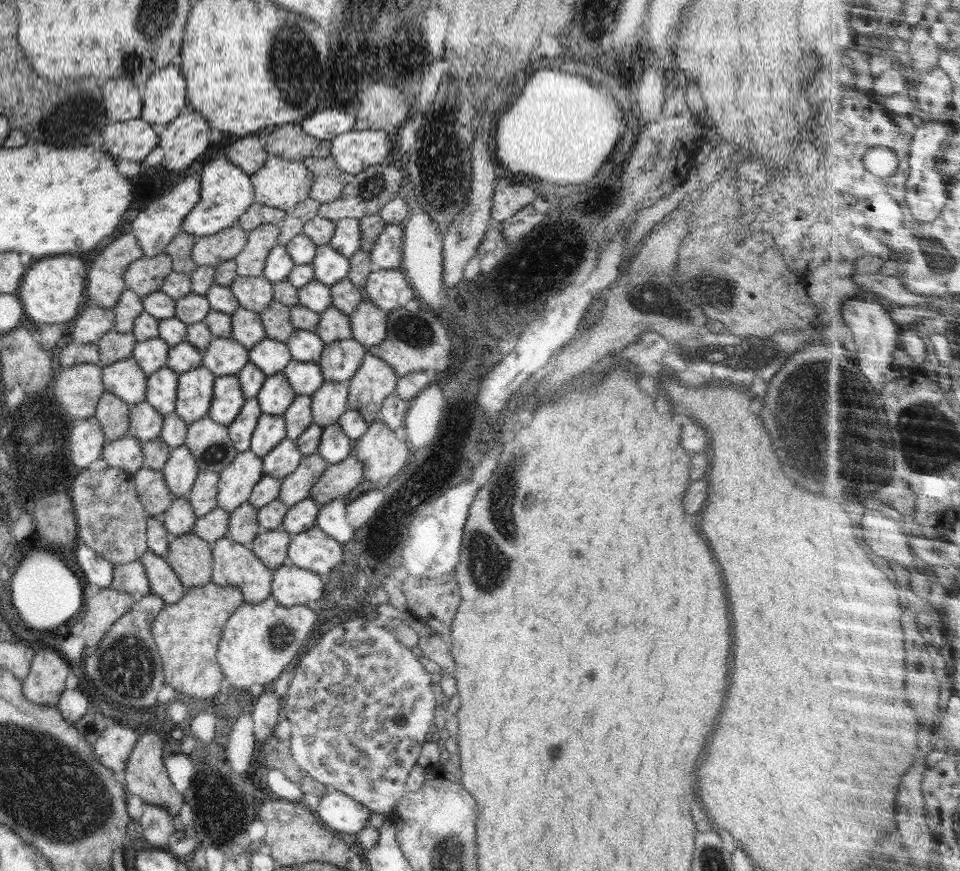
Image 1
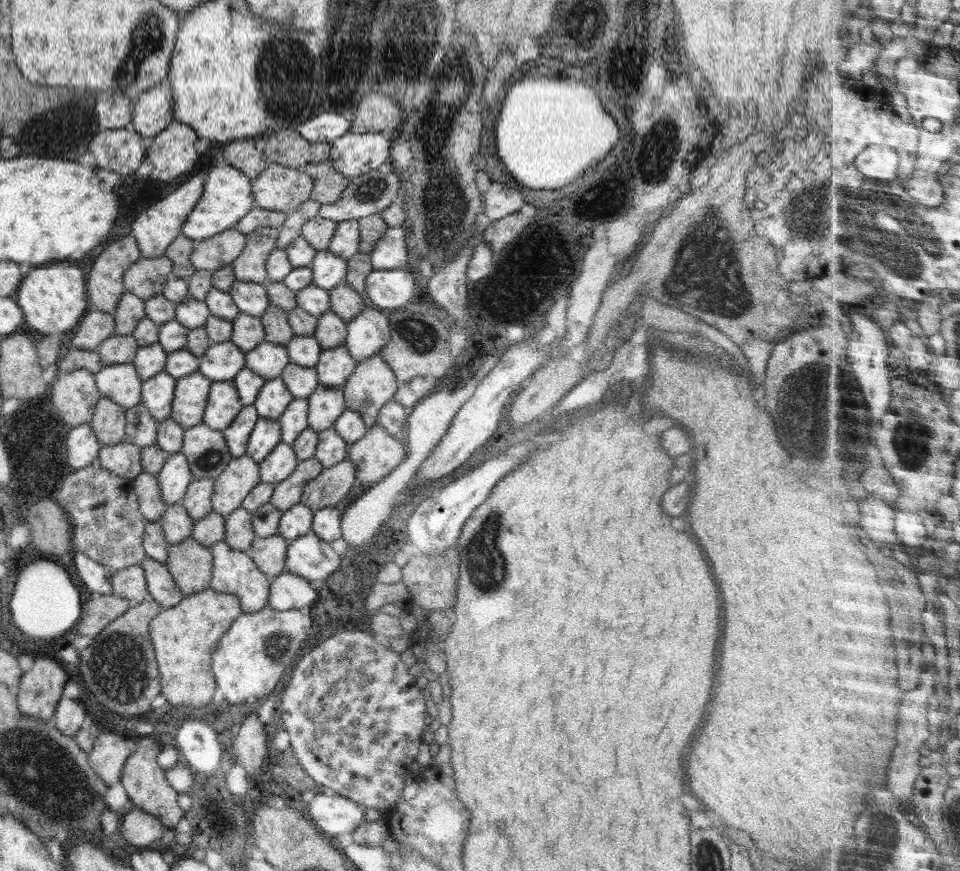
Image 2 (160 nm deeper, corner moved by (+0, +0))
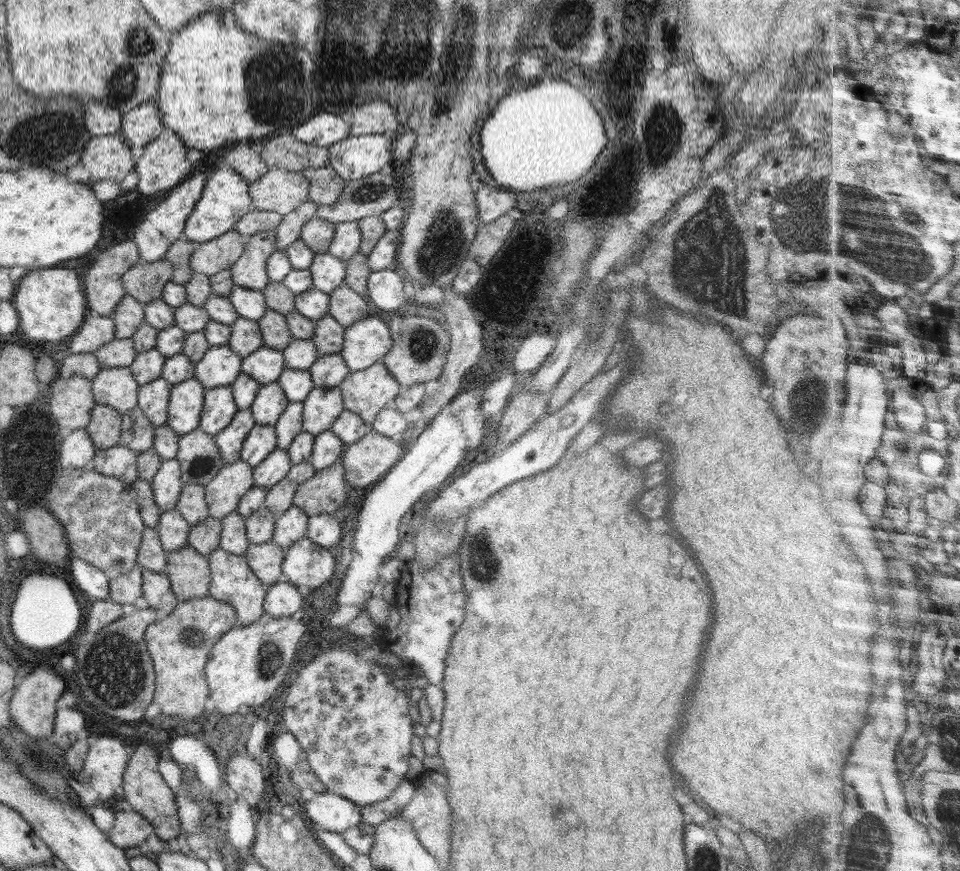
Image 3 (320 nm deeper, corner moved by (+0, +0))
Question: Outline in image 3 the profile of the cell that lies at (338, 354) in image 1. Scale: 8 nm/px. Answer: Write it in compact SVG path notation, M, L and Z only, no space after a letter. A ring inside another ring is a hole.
M340 353L319 356L309 369L315 387L338 387L349 371Z

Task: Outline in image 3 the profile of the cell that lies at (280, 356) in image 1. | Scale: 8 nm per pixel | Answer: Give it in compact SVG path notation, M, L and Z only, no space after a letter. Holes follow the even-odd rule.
M262 346L243 359L242 373L261 385L267 385L278 381L285 366L282 351Z

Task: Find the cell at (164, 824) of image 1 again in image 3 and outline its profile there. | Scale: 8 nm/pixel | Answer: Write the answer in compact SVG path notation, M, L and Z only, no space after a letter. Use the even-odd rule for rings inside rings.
M134 810L119 811L115 814L114 828L110 832L109 842L120 849L144 847L148 836L155 833L152 824Z

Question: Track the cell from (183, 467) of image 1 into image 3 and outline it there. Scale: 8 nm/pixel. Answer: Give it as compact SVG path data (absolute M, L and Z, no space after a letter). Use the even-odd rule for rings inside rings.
M175 458L163 459L158 472L150 481L155 503L162 513L177 505L184 486L180 473L180 465Z

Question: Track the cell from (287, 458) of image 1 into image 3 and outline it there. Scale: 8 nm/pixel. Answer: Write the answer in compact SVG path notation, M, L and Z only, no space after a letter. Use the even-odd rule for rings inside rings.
M276 448L253 468L254 487L270 489L280 482L293 467L286 450Z

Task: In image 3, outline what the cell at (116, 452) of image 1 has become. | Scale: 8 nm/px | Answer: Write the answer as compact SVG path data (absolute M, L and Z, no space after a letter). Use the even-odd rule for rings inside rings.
M123 444L97 449L93 456L94 470L132 484L138 479L137 453Z

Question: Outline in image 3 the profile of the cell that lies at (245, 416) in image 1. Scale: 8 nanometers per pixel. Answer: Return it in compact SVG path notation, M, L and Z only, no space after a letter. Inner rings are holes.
M250 410L238 411L230 424L214 436L215 443L221 452L221 458L225 463L240 460L244 439L255 423Z

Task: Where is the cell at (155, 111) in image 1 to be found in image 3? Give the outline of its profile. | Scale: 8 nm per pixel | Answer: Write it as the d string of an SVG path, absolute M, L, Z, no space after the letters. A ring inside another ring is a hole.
M150 99L133 108L121 118L121 136L128 143L128 147L136 152L154 141L165 128L156 99Z

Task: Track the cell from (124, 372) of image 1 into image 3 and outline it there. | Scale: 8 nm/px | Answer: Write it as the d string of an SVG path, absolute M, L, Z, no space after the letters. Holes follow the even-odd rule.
M128 367L102 369L91 380L91 391L95 402L110 406L120 414L137 407L139 388Z

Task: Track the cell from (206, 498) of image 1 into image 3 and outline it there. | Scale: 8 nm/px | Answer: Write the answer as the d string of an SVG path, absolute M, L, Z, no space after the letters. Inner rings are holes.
M185 484L175 509L190 525L204 522L209 517L205 501L205 485Z

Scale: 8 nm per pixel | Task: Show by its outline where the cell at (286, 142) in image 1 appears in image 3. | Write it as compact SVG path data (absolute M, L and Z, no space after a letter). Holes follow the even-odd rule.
M294 136L272 138L262 155L269 167L301 172L304 168L324 167L329 164L329 149L298 141Z

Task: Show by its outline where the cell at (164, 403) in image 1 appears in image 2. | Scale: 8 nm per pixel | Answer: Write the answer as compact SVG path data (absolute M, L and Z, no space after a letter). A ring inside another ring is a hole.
M165 371L141 384L141 404L158 423L171 419L175 384L176 379Z

